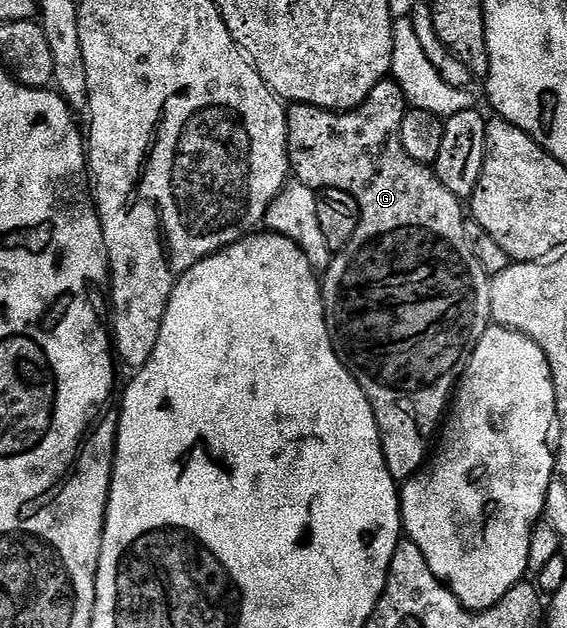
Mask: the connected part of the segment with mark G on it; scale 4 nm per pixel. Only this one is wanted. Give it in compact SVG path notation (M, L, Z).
M388 79L377 83L377 87L373 87L373 91L369 91L369 95L356 109L332 111L318 109L312 105L297 104L292 104L287 109L287 159L294 180L305 183L316 191L324 189L345 191L349 195L353 195L353 199L357 199L359 204L359 226L353 239L349 239L346 247L338 250L332 256L331 266L325 270L321 277L323 314L331 336L331 346L335 348L335 354L341 359L341 363L346 369L351 372L353 379L361 387L361 391L365 391L365 395L371 400L373 415L377 419L377 427L379 428L379 438L383 444L385 463L389 467L392 477L399 483L408 481L415 476L428 460L433 438L448 412L453 390L456 388L463 370L467 368L467 361L471 358L471 352L477 347L481 335L485 335L485 331L492 324L491 304L489 303L491 283L486 271L481 267L481 263L477 263L477 259L465 239L464 202L455 197L453 191L449 191L449 187L445 187L445 183L441 183L434 168L409 159L409 155L405 155L405 147L401 147L401 119L407 114L408 108L401 87L393 79Z

